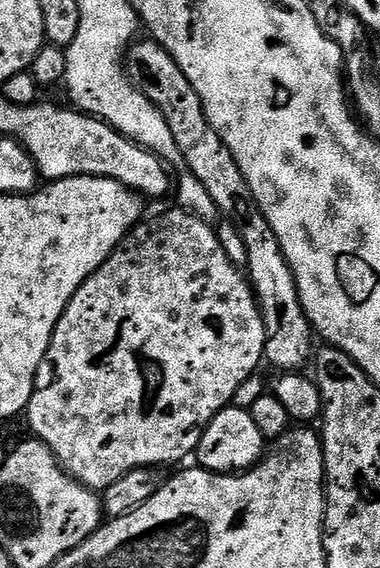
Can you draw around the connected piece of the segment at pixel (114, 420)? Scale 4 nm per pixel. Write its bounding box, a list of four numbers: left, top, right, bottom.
[26,207,266,491]

